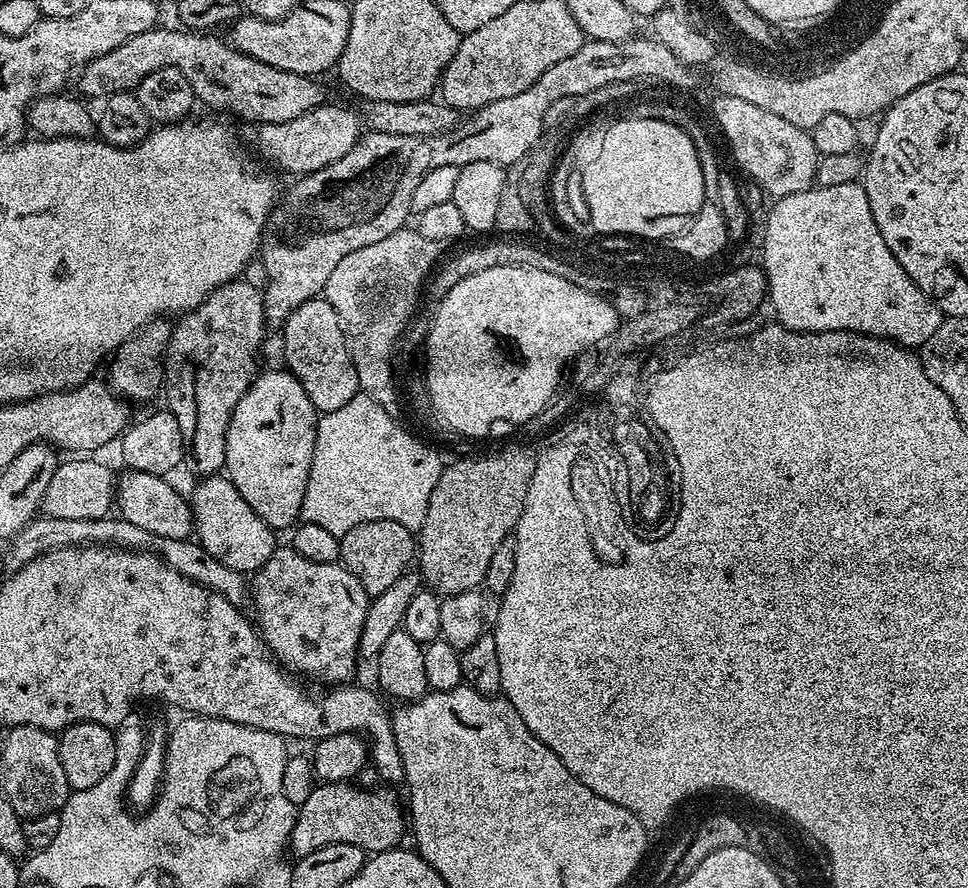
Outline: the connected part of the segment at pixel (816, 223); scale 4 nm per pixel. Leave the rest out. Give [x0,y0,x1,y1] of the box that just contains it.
[762,183,942,350]

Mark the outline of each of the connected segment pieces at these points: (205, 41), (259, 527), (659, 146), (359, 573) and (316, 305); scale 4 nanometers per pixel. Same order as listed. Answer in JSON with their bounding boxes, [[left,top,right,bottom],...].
[[78,26,326,124],[190,474,277,574],[582,117,706,242],[339,520,418,597],[282,298,360,413]]

